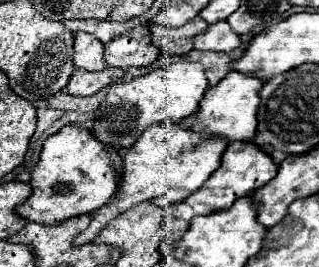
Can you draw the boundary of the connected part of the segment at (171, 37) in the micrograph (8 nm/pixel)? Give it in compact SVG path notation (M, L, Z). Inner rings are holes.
M195 16L191 22L187 22L181 28L167 28L167 26L153 24L149 30L151 30L153 44L161 52L183 56L193 48L193 36L203 34L207 30L207 26L209 24L201 16Z

